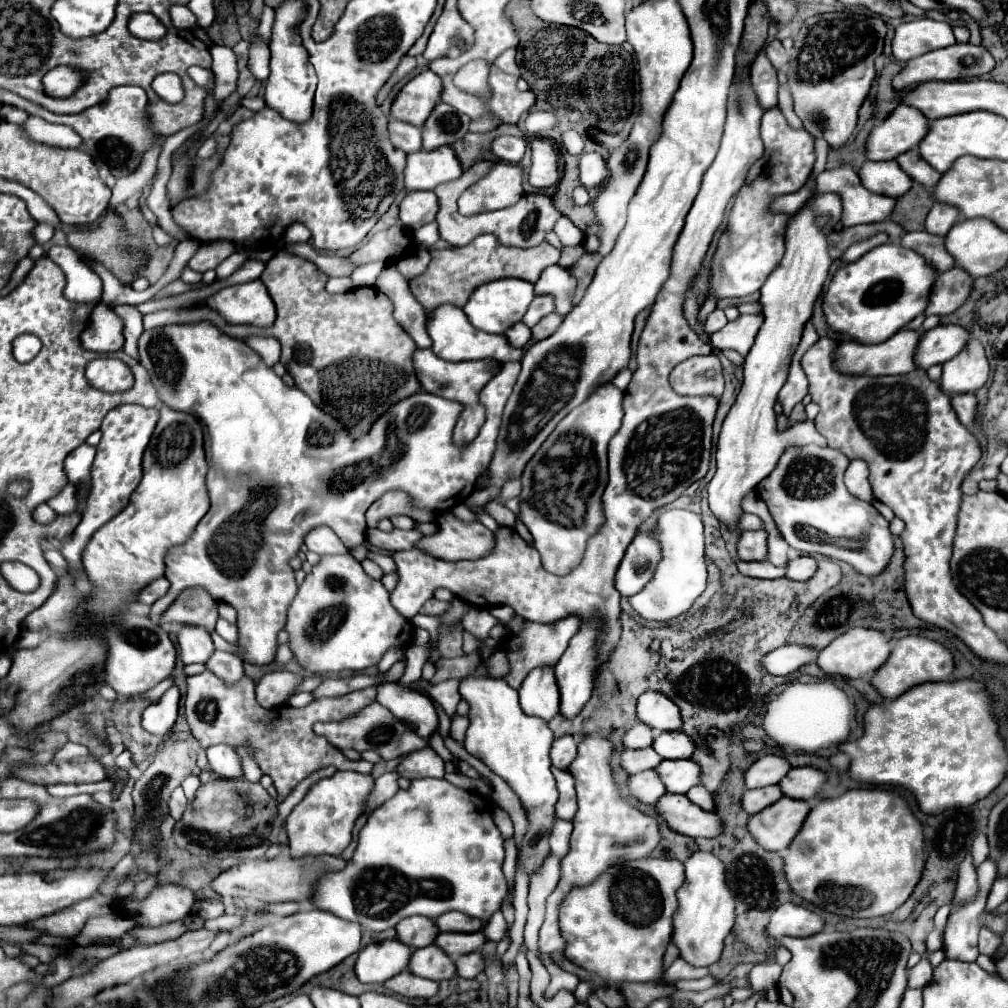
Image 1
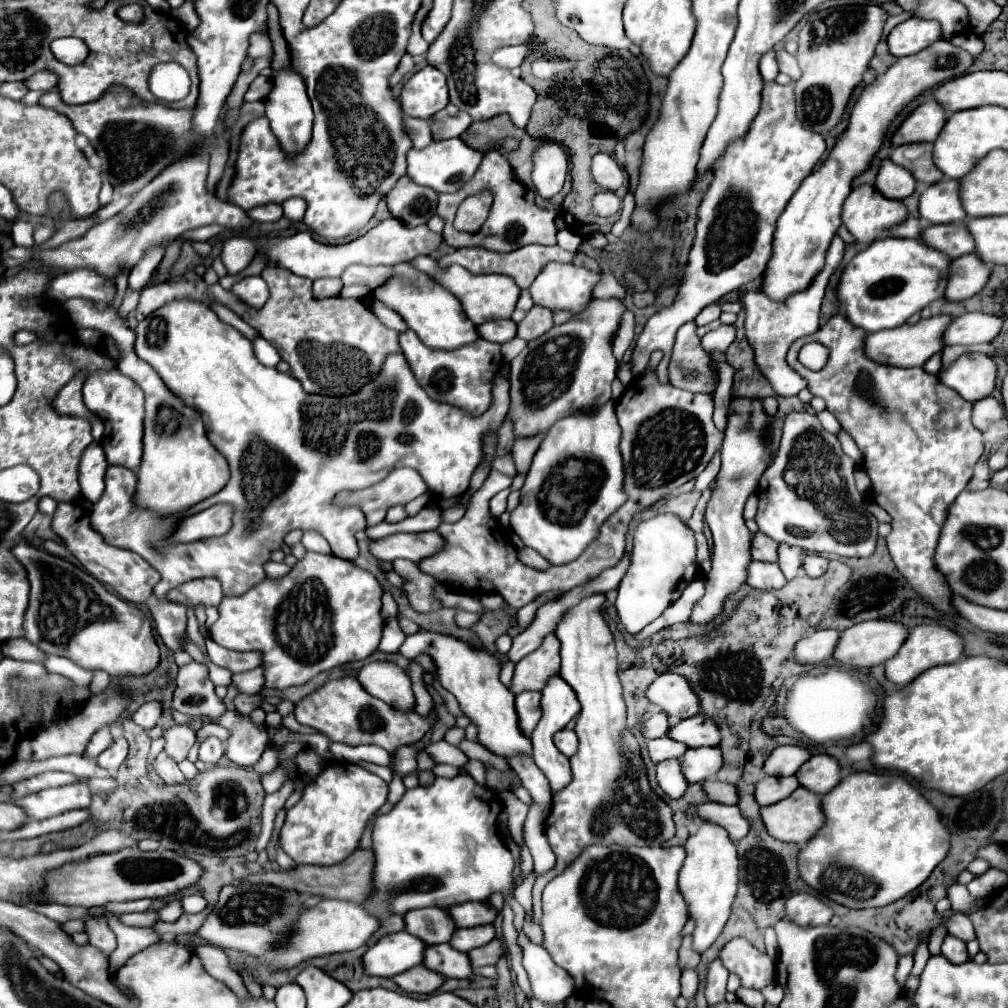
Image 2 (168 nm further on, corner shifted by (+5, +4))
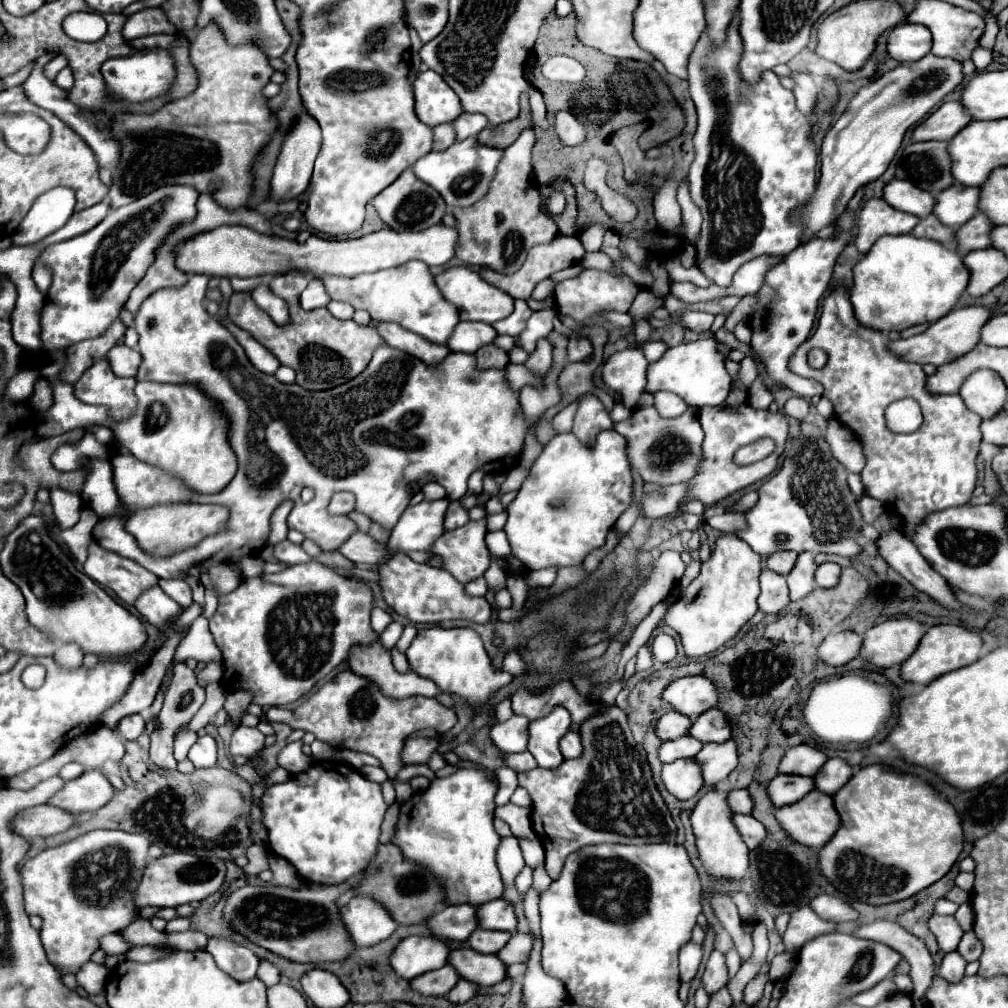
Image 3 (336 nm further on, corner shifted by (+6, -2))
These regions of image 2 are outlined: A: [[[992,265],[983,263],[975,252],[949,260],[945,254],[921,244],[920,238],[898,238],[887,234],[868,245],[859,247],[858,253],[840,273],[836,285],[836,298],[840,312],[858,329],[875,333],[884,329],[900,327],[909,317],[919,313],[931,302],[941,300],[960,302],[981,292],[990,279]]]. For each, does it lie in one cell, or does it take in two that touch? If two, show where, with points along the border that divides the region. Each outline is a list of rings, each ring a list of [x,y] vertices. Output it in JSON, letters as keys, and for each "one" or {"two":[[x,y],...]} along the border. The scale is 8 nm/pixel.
{"A":{"two":[[951,260],[947,267],[946,284],[942,299]]}}

